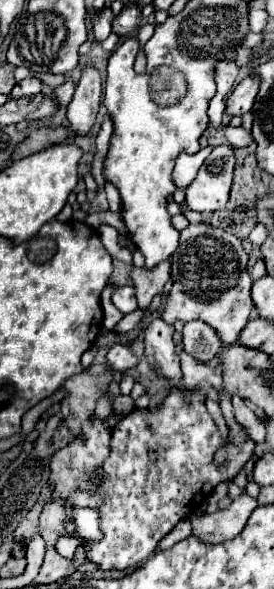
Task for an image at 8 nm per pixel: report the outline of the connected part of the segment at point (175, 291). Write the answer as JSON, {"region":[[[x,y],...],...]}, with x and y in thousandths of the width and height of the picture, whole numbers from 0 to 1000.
{"region":[[[693,379],[657,392],[657,416],[620,436],[628,443],[628,491],[606,504],[606,525],[591,542],[606,548],[635,545],[708,545],[730,542],[759,548],[803,572],[818,586],[869,579],[876,562],[927,531],[927,514],[912,504],[920,470],[883,447],[905,447],[905,433],[883,423],[883,409],[825,396],[818,389],[781,389],[759,379]]]}

